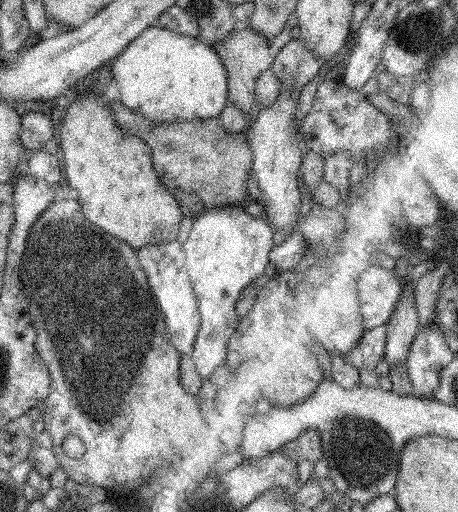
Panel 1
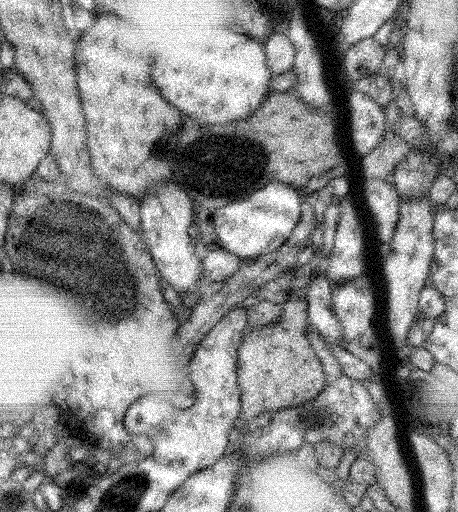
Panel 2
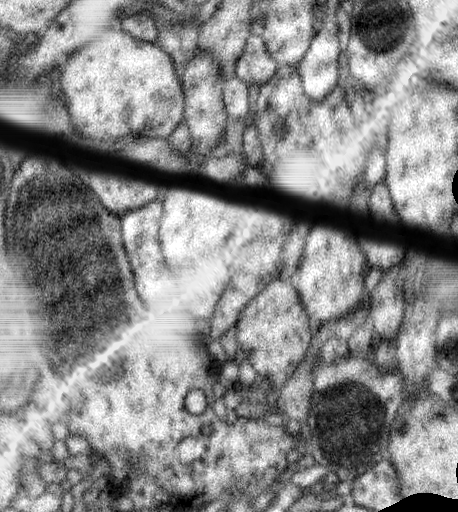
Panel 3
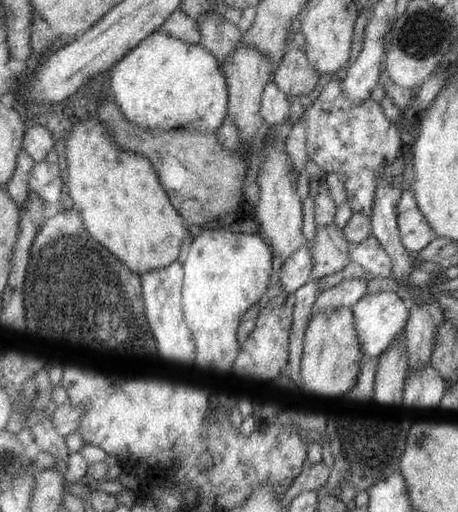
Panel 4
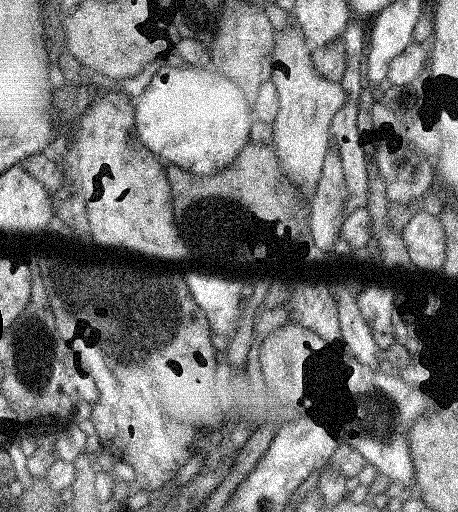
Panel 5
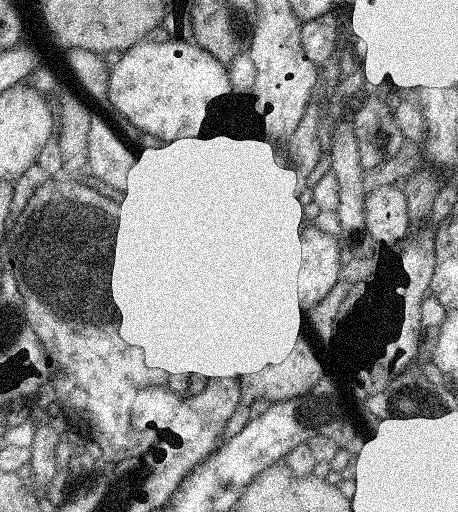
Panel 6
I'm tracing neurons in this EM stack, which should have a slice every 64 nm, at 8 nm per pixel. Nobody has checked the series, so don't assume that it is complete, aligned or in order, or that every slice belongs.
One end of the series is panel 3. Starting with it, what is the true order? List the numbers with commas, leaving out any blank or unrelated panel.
3, 4, 1, 5, 6, 2

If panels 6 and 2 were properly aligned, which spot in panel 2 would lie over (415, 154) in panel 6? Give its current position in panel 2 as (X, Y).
(404, 151)

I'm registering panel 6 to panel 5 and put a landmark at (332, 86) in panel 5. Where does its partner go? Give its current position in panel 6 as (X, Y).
(314, 65)

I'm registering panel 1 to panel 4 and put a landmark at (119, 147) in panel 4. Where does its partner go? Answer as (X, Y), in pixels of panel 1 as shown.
(117, 139)

